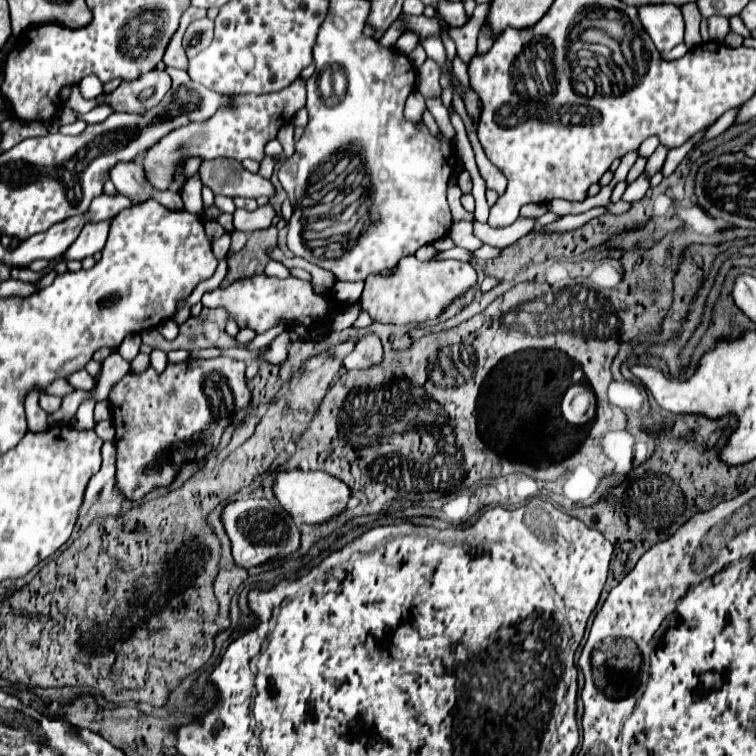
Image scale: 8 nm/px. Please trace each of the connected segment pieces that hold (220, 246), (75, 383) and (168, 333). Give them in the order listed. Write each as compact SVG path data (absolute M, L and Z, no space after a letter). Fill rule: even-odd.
M225 234L225 236L217 238L217 240L213 242L213 252L215 252L215 256L217 256L217 258L223 258L223 256L227 256L227 254L229 254L229 244L231 244L231 238L229 238L229 234Z
M79 370L79 372L73 372L71 376L67 376L67 382L73 386L73 388L79 388L79 390L91 390L93 388L93 378L87 374L87 370Z
M165 320L157 326L157 330L167 338L167 340L173 340L177 336L177 330L179 330L179 324L173 322L173 320Z

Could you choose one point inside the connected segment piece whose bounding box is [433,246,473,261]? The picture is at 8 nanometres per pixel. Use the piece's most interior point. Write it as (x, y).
(457, 252)

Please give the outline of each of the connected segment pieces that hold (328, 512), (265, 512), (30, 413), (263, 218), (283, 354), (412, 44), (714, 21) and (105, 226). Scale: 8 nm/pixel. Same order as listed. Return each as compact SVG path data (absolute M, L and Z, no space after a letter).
M277 470L273 476L273 494L291 516L297 516L305 524L327 522L343 512L349 502L349 488L335 476L319 470Z
M243 498L243 500L229 502L221 510L221 522L231 540L231 554L237 566L253 568L271 558L289 556L299 548L299 540L301 540L299 528L293 524L291 516L271 500Z
M33 389L25 399L25 412L29 430L43 430L47 428L47 414L38 403L40 392Z
M267 202L265 206L258 207L255 211L237 210L235 212L235 228L243 232L253 232L260 229L267 229L271 226L271 220L275 218L273 206Z
M283 332L279 338L275 338L269 346L269 352L261 356L261 360L267 360L267 362L273 362L273 364L279 364L287 358L287 346L289 346L289 332Z
M405 32L405 34L397 40L395 48L397 48L397 52L403 52L403 54L407 56L407 54L411 54L411 52L417 48L417 42L419 42L419 38L417 38L413 32Z
M723 16L707 18L707 26L709 26L709 38L715 42L723 42L725 36L729 34L729 20Z
M103 220L103 222L95 222L95 224L87 224L79 238L69 246L69 250L65 252L65 260L83 260L85 256L93 256L95 252L103 250L105 242L107 242L107 234L109 234L109 226L111 220Z

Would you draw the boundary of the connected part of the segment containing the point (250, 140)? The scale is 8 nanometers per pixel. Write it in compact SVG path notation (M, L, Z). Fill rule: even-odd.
M299 76L293 84L279 92L255 96L231 96L231 104L227 108L219 108L211 120L205 120L203 124L187 124L183 128L177 128L175 132L169 132L159 142L155 142L147 152L143 154L143 170L153 184L153 188L167 190L171 184L171 176L177 172L177 164L185 158L235 158L243 162L245 158L261 162L265 158L265 144L273 138L277 138L277 132L283 124L291 122L297 110L305 106L305 80Z

